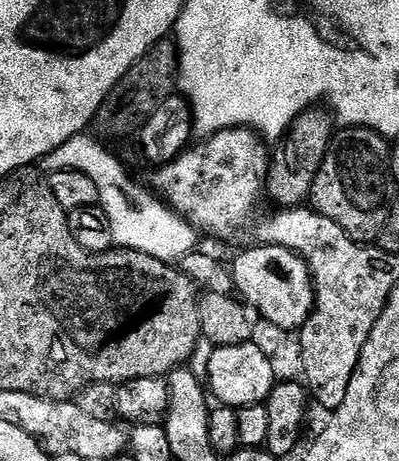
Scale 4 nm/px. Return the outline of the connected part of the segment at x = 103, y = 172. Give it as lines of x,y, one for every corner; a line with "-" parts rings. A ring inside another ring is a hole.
83,132
72,136
72,140
64,140
60,148
48,152
40,166
43,171
75,170
92,180
100,191
98,205
108,212
108,220
112,220
112,236
115,247
124,250
144,252
148,256
156,256
156,260
171,264
181,263
185,254
191,254
199,245
200,235
181,214
170,209
165,201
149,185
141,186
114,154
109,154
101,141
94,142
95,135

